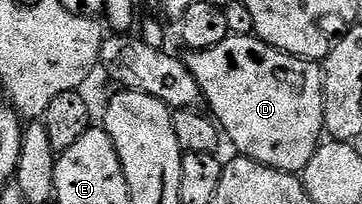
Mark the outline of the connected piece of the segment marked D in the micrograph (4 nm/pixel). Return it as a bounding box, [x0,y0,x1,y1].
[184,34,325,173]

